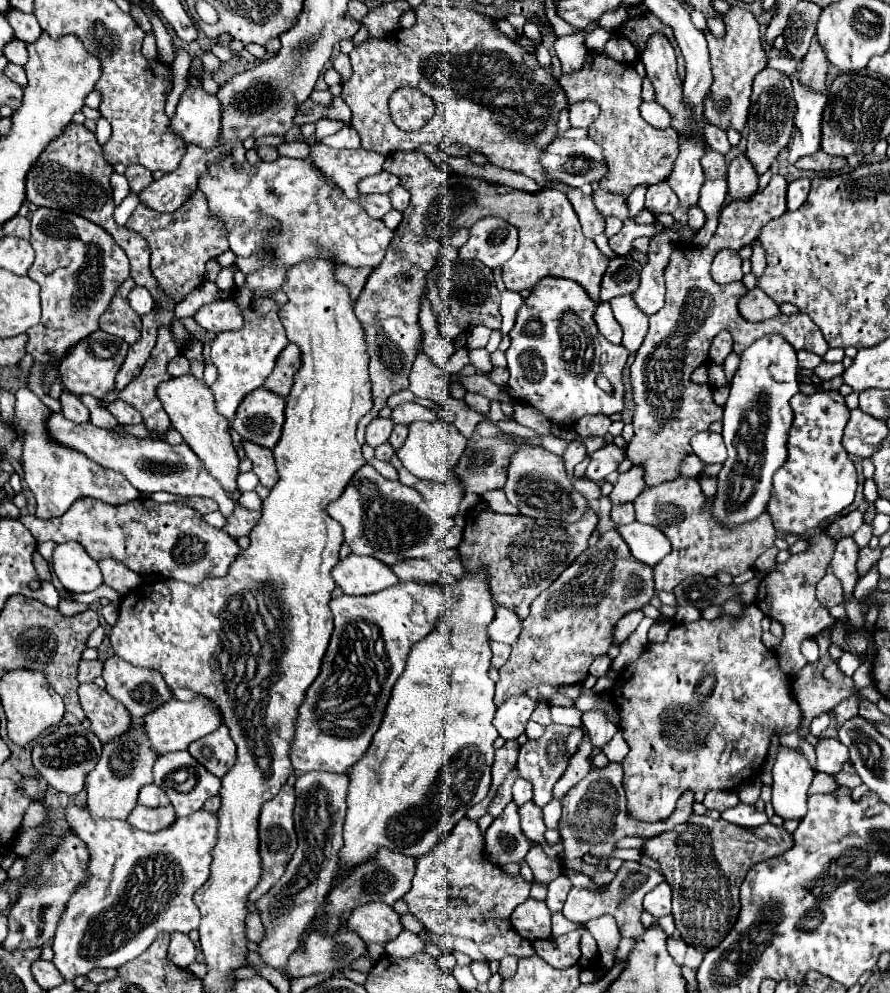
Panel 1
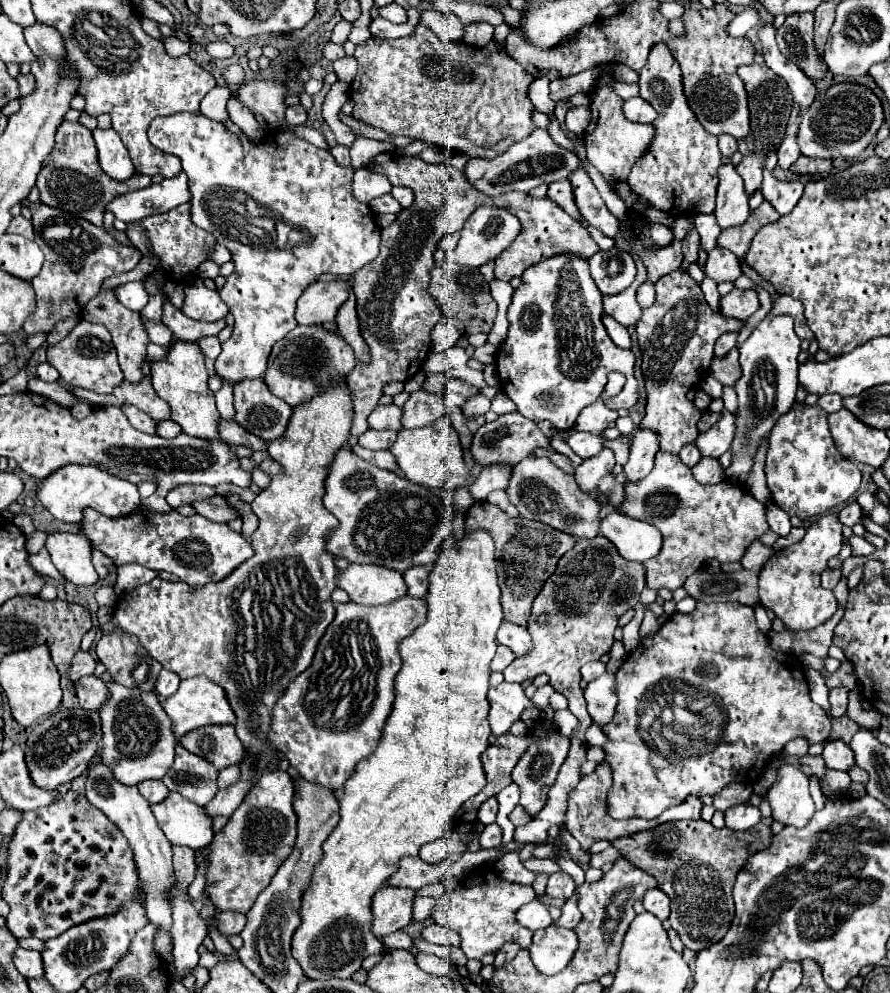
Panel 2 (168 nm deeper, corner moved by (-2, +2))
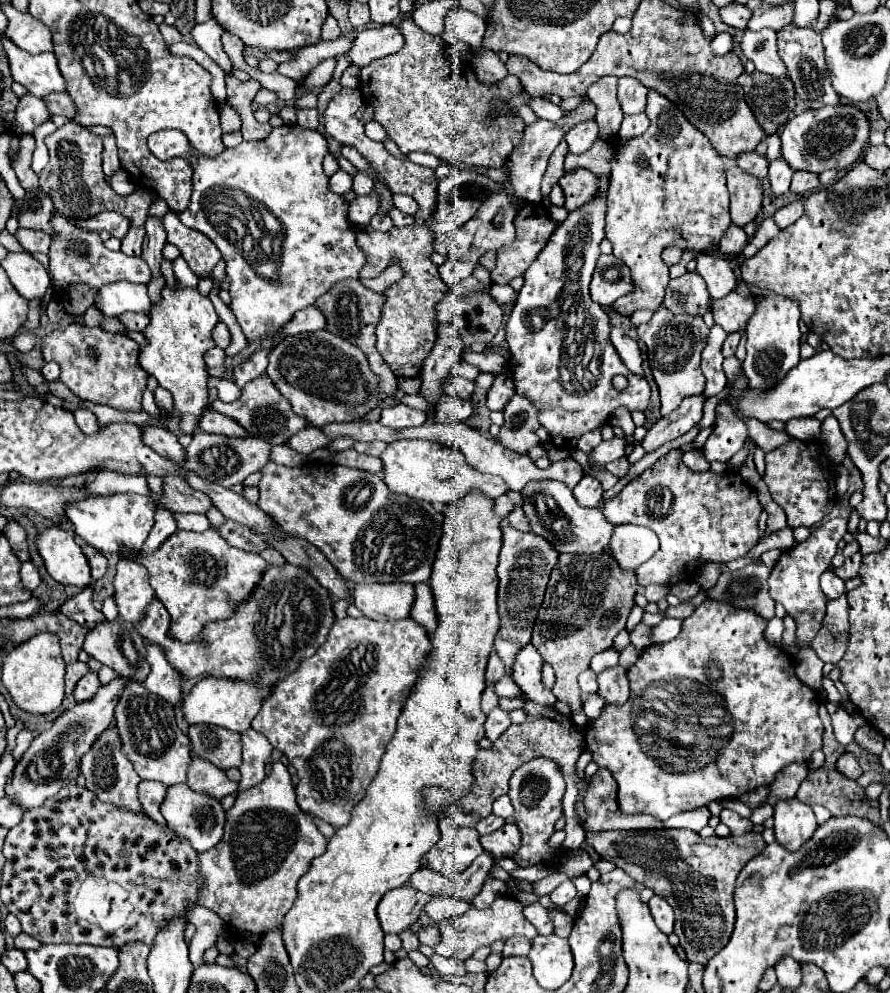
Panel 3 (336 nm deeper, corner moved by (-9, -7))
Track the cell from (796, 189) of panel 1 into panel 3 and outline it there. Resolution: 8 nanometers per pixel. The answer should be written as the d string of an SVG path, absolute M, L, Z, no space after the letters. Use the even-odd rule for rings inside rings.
M794 201L794 203L778 209L778 211L774 213L774 221L776 221L776 225L778 225L780 229L786 229L786 227L792 225L794 221L798 221L798 219L802 217L802 213L804 213L802 201Z

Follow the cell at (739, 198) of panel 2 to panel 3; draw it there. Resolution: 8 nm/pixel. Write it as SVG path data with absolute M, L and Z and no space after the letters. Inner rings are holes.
M730 225L730 227L726 229L726 233L722 235L722 241L720 241L718 249L720 249L720 253L724 253L724 255L734 255L734 257L738 257L740 251L744 249L746 241L748 241L748 235L744 233L744 229Z

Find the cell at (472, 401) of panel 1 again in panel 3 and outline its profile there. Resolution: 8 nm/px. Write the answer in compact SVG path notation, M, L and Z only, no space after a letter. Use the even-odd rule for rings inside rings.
M450 375L442 387L444 387L444 393L460 395L464 399L470 399L472 391L474 391L474 381L468 381L468 379L460 377L460 375Z

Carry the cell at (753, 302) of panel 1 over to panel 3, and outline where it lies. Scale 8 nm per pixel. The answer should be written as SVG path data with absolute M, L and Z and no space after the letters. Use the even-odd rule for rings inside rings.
M736 291L728 293L722 299L716 299L712 305L712 317L714 323L720 325L726 333L742 331L742 325L746 325L746 317L754 313L754 301L750 297L742 297Z

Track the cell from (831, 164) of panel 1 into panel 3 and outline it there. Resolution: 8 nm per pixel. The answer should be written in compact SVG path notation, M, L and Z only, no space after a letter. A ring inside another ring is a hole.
M796 171L792 175L792 185L790 185L790 193L806 193L806 191L814 191L820 187L820 181L818 181L818 175L814 173L806 173L806 171Z

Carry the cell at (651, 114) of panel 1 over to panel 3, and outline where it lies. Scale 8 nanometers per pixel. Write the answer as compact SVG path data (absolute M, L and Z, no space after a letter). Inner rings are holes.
M638 113L638 115L626 115L622 119L622 125L620 125L620 131L618 131L618 137L620 139L634 139L634 137L640 137L646 127L650 125L648 117L644 113Z

